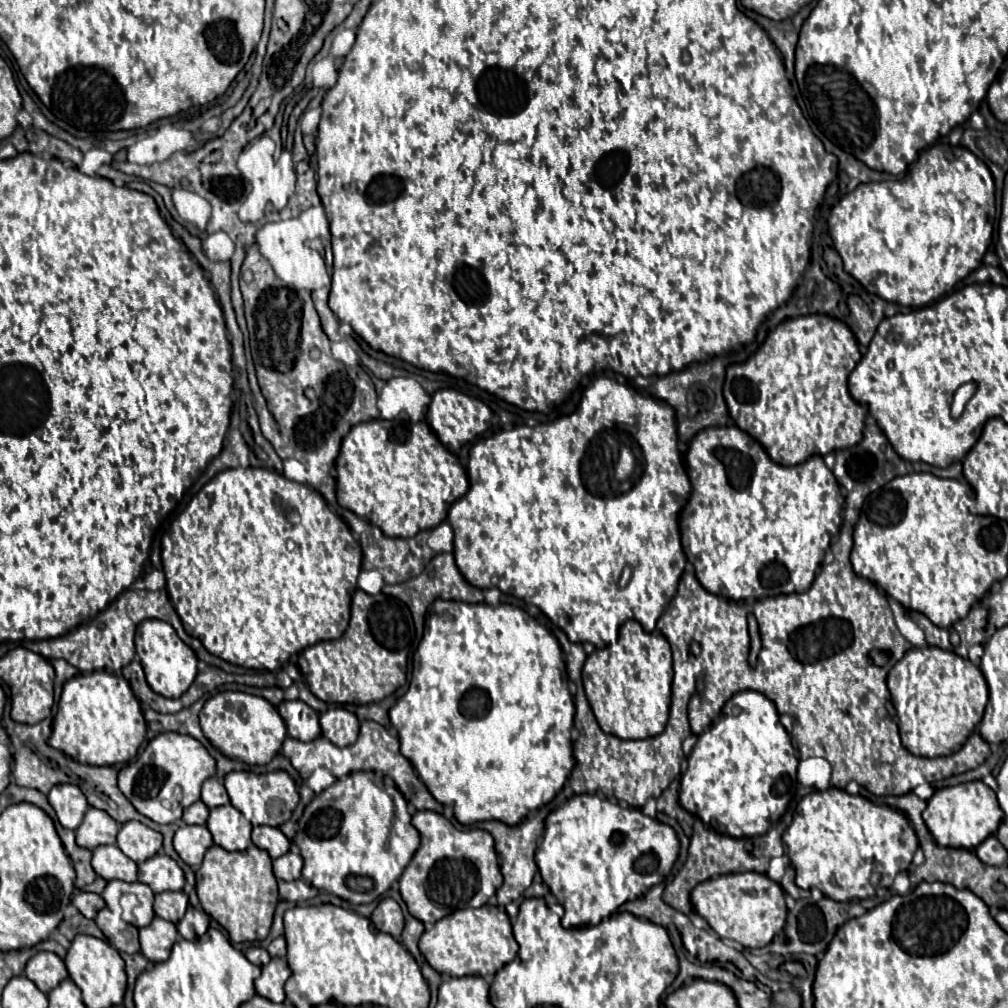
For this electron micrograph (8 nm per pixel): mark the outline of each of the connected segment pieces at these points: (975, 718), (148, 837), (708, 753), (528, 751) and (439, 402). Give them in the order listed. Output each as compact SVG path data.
M912 647L888 673L888 689L898 713L902 745L920 757L956 753L984 715L988 685L982 671L954 651Z
M128 821L118 833L118 847L130 859L142 863L162 849L162 833L146 827L140 821Z
M742 691L728 699L718 723L698 735L698 741L688 757L688 767L680 779L678 801L688 813L700 817L706 825L712 825L720 833L724 831L732 837L762 835L770 829L772 821L778 821L784 815L792 799L790 781L792 789L796 787L796 767L796 749L792 747L790 735L780 723L776 705L758 691Z
M436 599L430 605L426 629L412 659L412 683L408 691L390 709L390 721L400 737L400 753L414 765L420 779L426 783L428 791L434 795L434 799L454 809L454 815L462 825L470 825L470 823L486 821L486 819L500 819L512 825L520 823L528 815L528 811L538 809L556 797L556 793L562 789L564 781L570 777L576 765L576 759L572 755L572 741L570 741L570 733L574 725L574 703L572 703L572 695L568 689L568 673L564 669L560 643L556 643L556 637L544 625L540 625L534 617L530 617L524 609L506 605L506 603L492 607L486 603Z
M440 389L440 391L436 391L432 395L432 403L430 403L428 413L426 413L428 425L436 431L438 439L450 451L456 451L464 443L474 441L478 435L482 435L490 425L490 417L492 417L492 411L490 411L490 407L486 403L482 403L476 397L464 395L464 393L456 391L456 389Z

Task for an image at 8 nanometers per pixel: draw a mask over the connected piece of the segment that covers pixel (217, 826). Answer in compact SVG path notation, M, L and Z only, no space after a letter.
M232 805L210 809L206 827L212 833L214 843L226 851L244 851L252 843L252 823L248 823L248 819Z

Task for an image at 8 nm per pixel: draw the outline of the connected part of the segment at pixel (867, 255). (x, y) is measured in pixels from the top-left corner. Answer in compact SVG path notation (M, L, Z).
M938 143L932 145L928 149L924 149L920 153L920 157L916 159L916 163L910 165L908 173L900 179L888 179L888 181L880 181L880 183L860 183L852 193L848 193L832 211L830 211L830 237L834 241L834 249L838 251L838 255L844 261L844 271L848 271L854 279L858 279L868 291L880 295L886 301L892 303L900 303L904 307L924 307L930 301L942 297L944 293L950 293L952 287L962 281L968 273L972 273L974 269L978 269L982 265L982 257L988 249L988 243L992 239L992 229L994 229L994 219L996 217L995 207L995 186L994 180L987 165L984 165L976 155L972 155L966 147L952 147L946 143Z

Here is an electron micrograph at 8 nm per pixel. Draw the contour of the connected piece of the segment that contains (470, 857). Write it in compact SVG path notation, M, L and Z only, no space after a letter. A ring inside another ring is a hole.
M418 811L412 825L422 837L422 845L400 877L400 895L418 921L432 927L444 915L466 907L482 907L502 885L494 837L484 829L460 831L444 815Z

